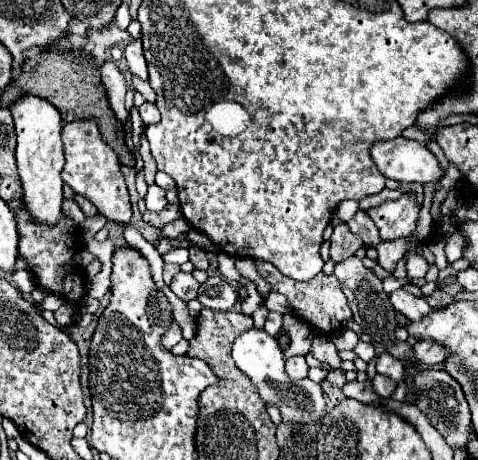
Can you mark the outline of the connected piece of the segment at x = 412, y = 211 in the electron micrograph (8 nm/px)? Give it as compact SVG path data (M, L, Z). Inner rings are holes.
M403 194L393 202L383 202L367 214L379 228L379 236L383 242L391 242L397 238L415 236L417 220L419 220L421 204L413 194Z

